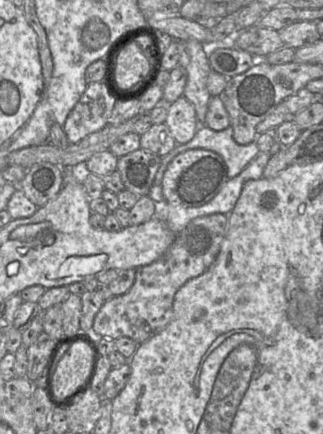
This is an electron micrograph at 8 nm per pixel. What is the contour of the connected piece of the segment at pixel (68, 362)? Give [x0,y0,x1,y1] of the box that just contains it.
[53,342,91,403]

